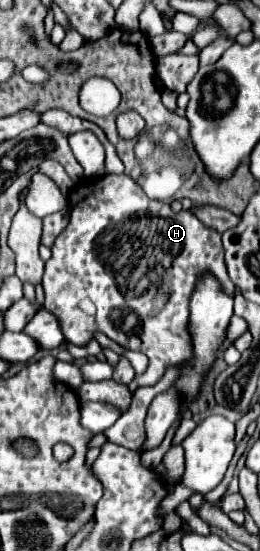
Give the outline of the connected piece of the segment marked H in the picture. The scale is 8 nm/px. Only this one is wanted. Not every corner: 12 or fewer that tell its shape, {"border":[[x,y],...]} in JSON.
{"border":[[128,175],[84,177],[42,277],[68,341],[154,385],[190,357],[220,233]]}

